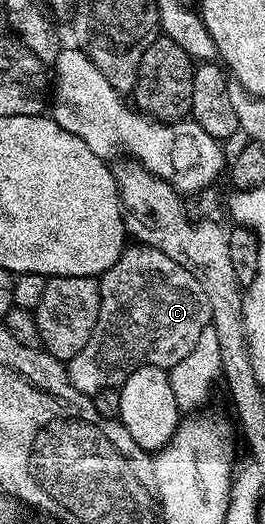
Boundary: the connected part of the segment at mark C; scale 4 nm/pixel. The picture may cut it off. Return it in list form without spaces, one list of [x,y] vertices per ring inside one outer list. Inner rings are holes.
[[[141,244],[131,245],[119,256],[116,264],[112,264],[112,268],[103,272],[100,276],[101,320],[90,333],[88,344],[84,344],[78,355],[68,362],[70,382],[81,394],[93,396],[101,390],[118,388],[125,380],[127,371],[135,366],[155,365],[169,371],[171,366],[180,364],[180,360],[192,352],[196,340],[200,340],[201,329],[210,325],[208,296],[204,296],[204,288],[197,284],[174,286],[174,273],[174,261],[167,254]]]

